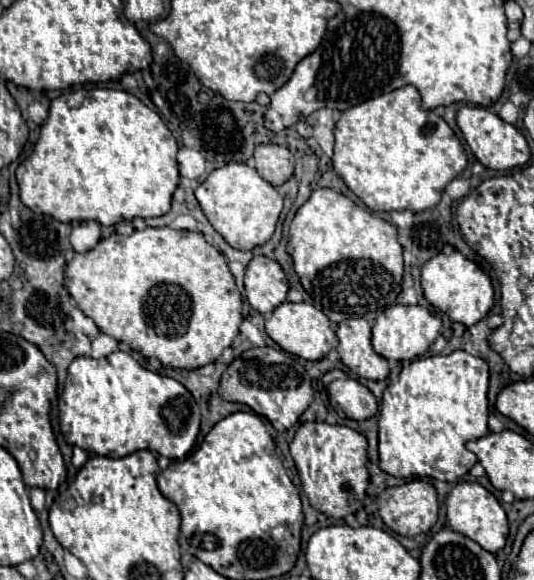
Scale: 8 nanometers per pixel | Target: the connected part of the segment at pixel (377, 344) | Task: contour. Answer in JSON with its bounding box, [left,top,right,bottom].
[372,305,442,361]

